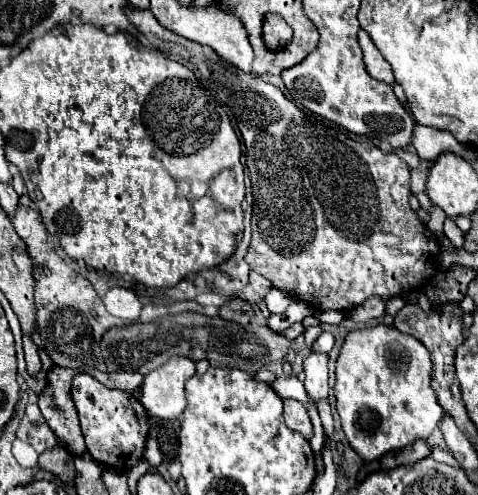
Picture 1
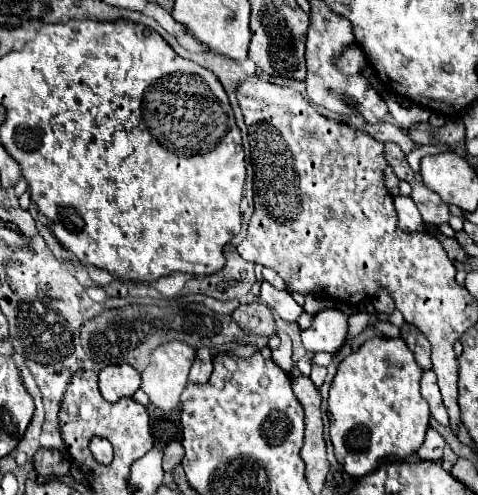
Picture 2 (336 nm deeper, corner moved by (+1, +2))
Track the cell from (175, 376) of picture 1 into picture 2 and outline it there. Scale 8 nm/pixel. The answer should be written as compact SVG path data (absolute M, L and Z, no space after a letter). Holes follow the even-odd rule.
M181 341L159 345L151 353L151 361L141 373L141 389L147 393L153 405L163 411L171 411L177 407L179 397L187 385L187 375L193 359L195 349Z

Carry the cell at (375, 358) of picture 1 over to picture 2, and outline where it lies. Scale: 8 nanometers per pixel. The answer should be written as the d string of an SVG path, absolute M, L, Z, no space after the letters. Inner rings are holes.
M401 337L369 339L339 363L337 375L329 389L329 403L327 403L327 413L331 423L329 439L335 449L335 459L343 465L343 469L351 477L363 477L371 473L375 469L375 461L381 461L391 455L405 459L419 449L419 445L425 439L425 431L429 427L429 417L431 417L427 403L419 393L421 375L423 375L423 369L417 365L413 353L409 351L409 347Z

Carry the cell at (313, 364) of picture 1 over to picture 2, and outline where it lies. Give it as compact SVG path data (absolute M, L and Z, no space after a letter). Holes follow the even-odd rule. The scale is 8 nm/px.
M325 309L313 317L309 329L301 331L301 339L307 351L333 353L343 347L347 335L347 315L339 309Z

